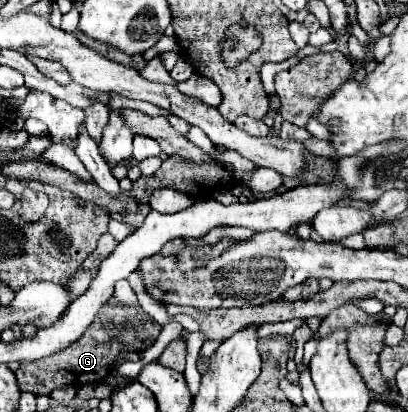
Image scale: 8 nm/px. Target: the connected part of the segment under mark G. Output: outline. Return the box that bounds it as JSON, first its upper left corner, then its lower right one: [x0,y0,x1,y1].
[16,307,160,395]

